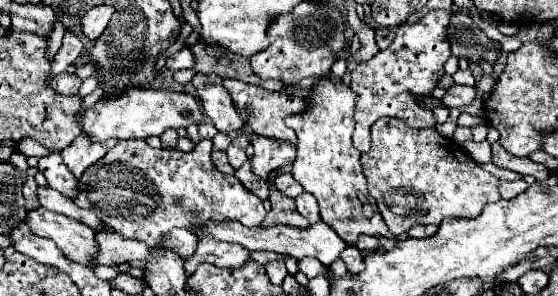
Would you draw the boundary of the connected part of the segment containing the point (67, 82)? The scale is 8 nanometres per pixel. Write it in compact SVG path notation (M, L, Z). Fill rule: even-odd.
M62 72L62 74L54 76L54 80L52 80L52 88L64 96L76 94L80 86L82 86L82 78L78 78L76 74L70 74L70 72Z

